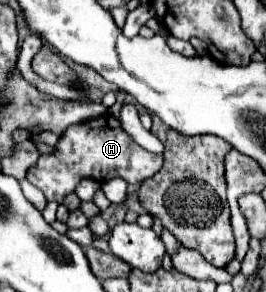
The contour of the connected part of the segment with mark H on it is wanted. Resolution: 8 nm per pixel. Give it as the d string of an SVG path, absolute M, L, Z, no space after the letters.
M106 113L105 115L70 126L54 146L52 154L40 154L38 162L28 170L26 178L44 192L46 200L62 204L62 200L74 192L76 184L82 178L98 180L100 184L112 178L124 178L128 184L142 184L146 178L154 176L162 168L162 156L142 150L122 128L119 120Z

